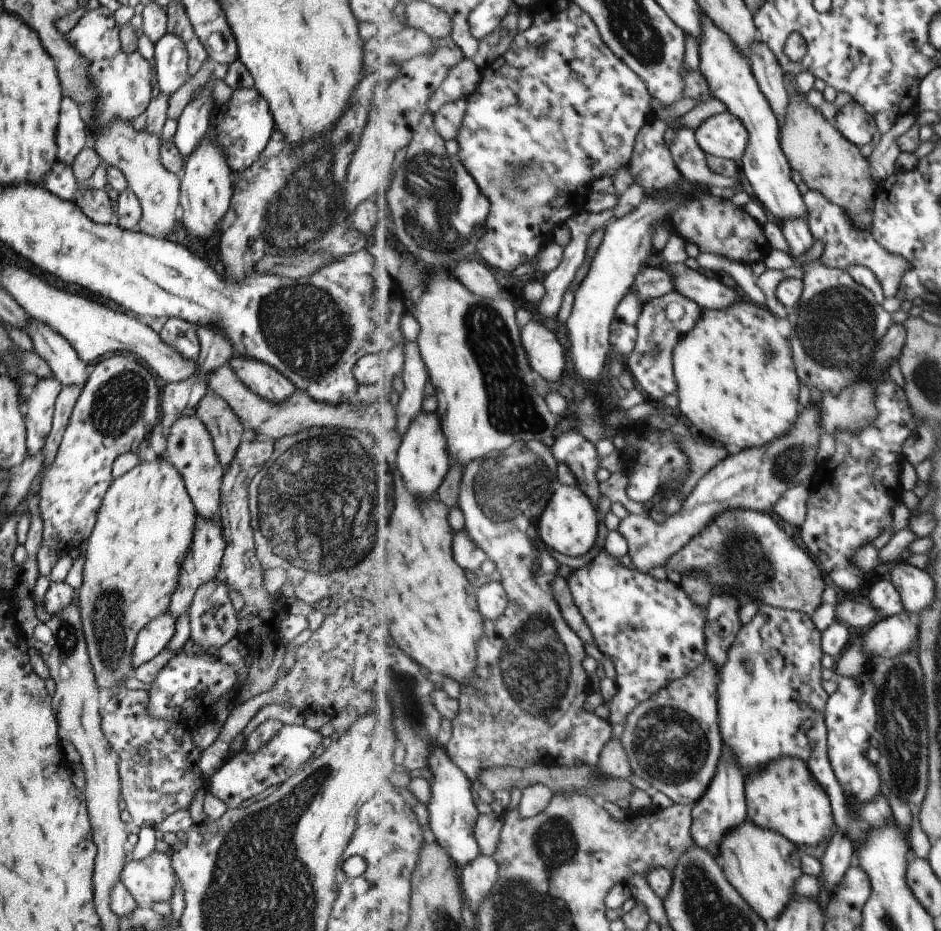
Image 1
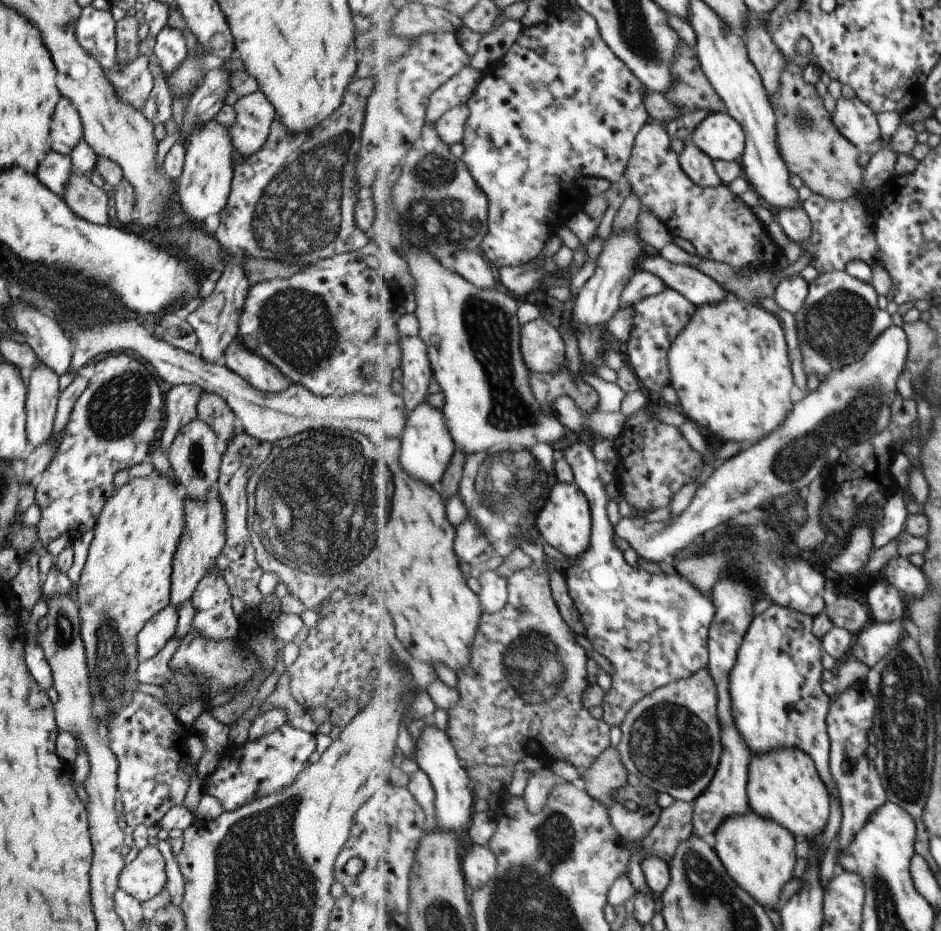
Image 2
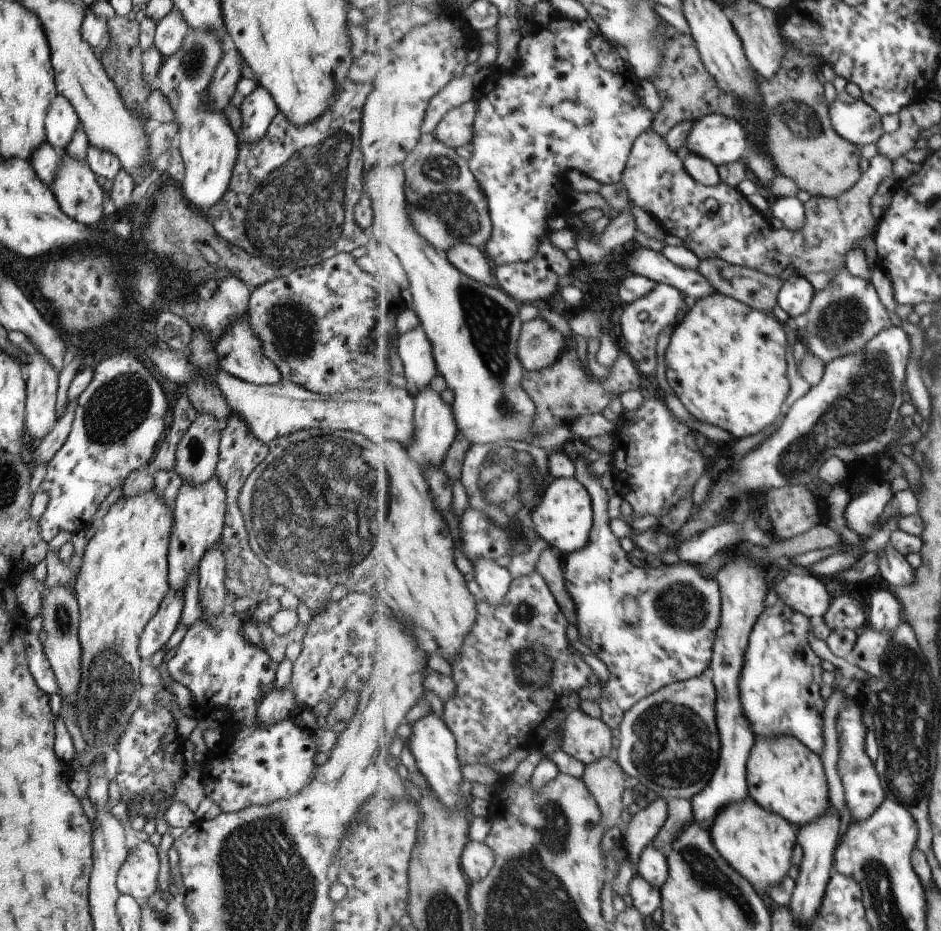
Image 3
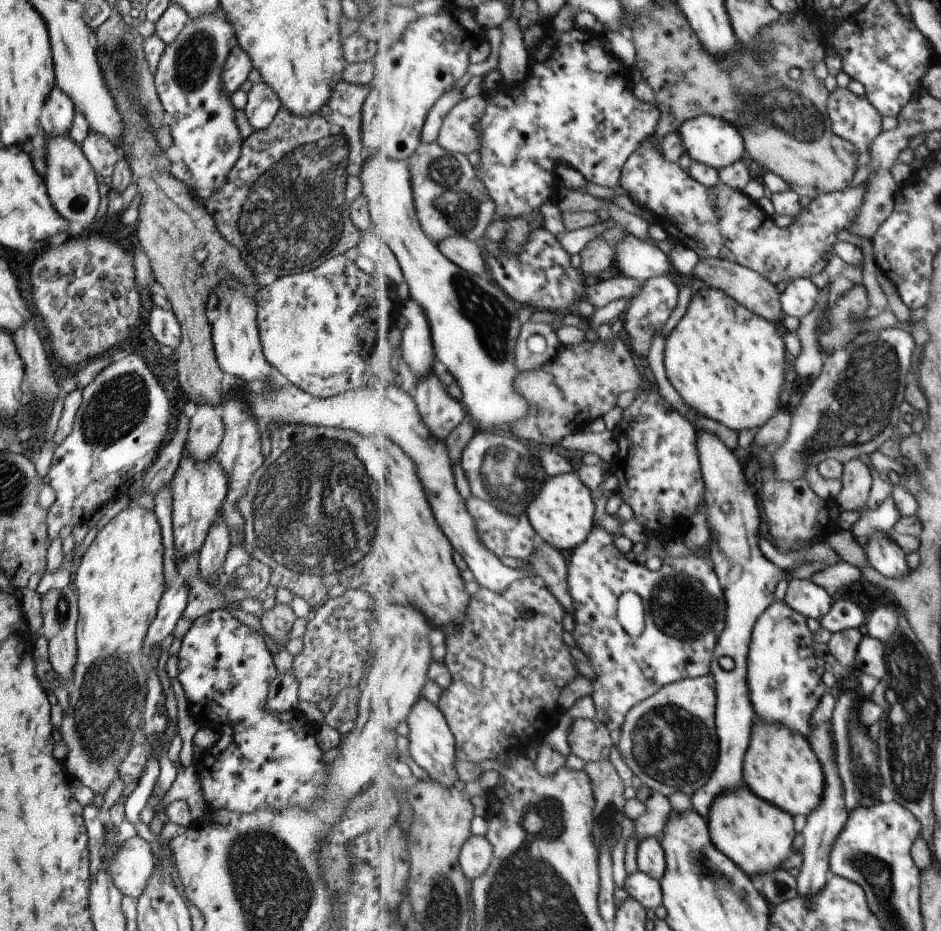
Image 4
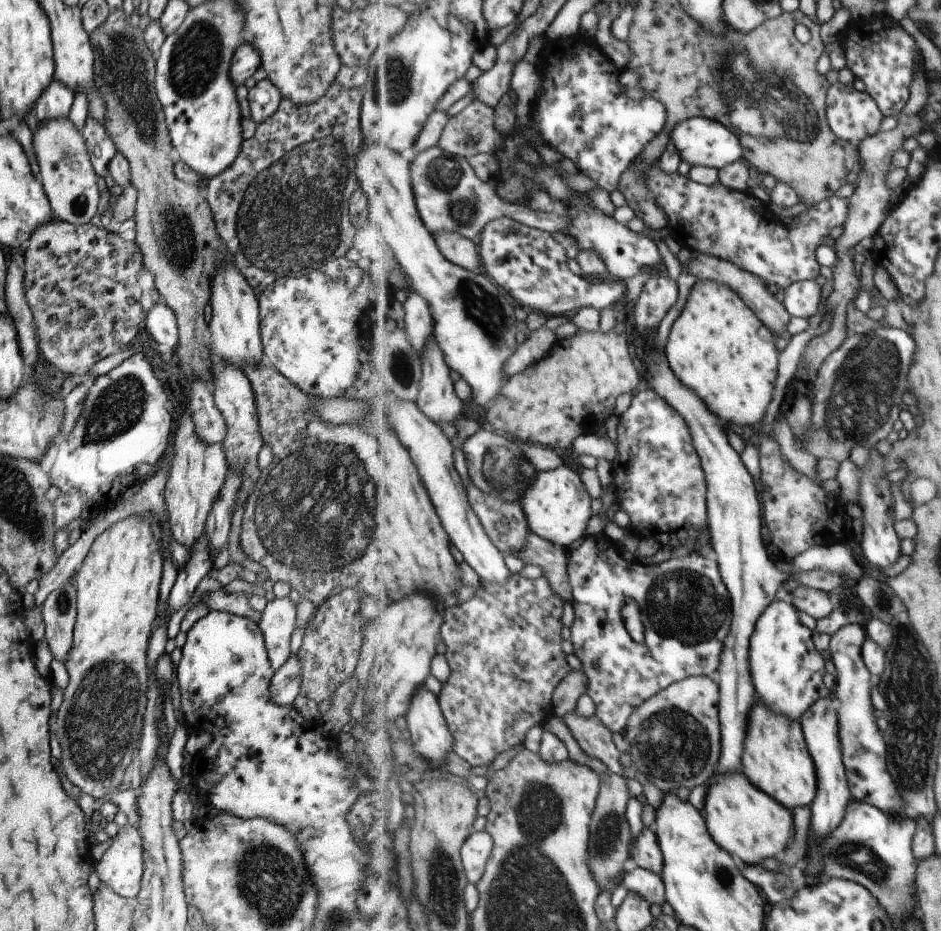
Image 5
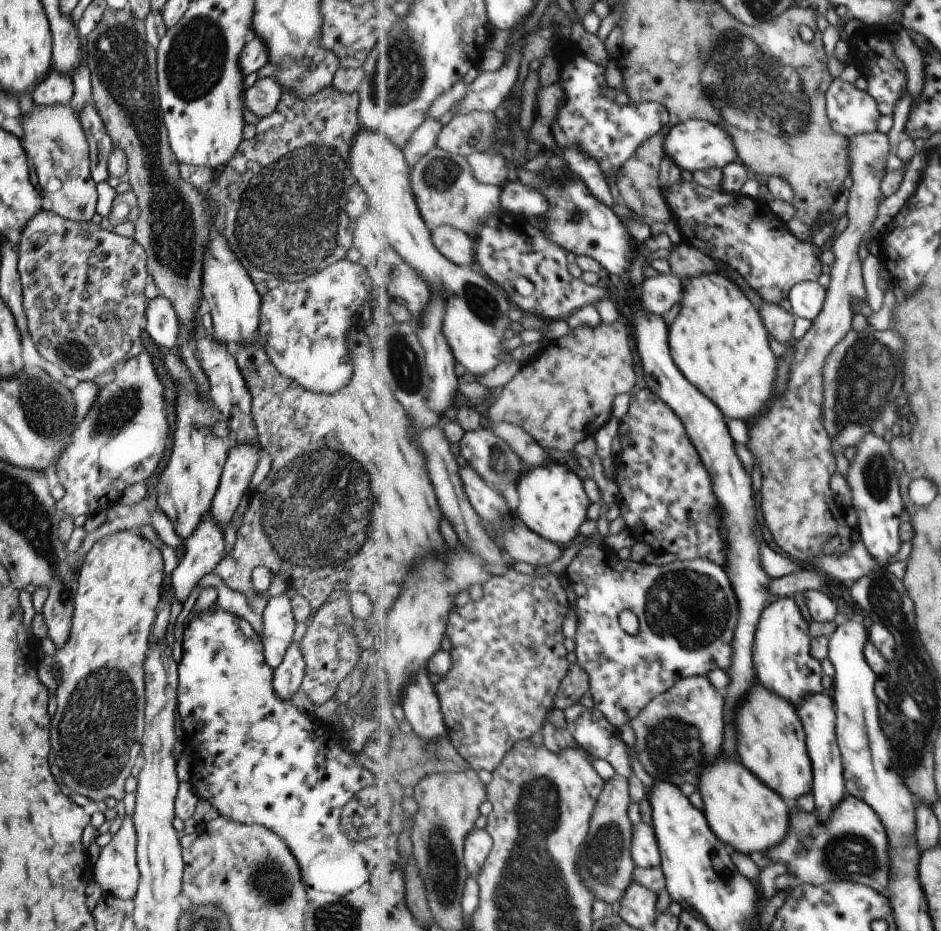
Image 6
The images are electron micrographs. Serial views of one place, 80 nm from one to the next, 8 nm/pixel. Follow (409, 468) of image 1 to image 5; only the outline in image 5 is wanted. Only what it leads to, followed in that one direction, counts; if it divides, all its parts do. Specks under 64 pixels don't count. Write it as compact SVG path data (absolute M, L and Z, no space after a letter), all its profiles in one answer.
M435 336L429 338L422 358L423 379L416 403L418 408L435 423L451 422L457 425L464 417L465 405L455 392L451 368L445 362L443 350Z

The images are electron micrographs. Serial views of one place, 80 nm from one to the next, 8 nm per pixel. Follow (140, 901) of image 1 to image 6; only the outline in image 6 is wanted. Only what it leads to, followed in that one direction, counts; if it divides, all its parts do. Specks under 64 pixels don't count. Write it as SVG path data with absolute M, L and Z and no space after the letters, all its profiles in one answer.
M125 814L119 830L101 848L92 864L93 880L103 894L119 899L134 898L138 884L136 844L132 819Z

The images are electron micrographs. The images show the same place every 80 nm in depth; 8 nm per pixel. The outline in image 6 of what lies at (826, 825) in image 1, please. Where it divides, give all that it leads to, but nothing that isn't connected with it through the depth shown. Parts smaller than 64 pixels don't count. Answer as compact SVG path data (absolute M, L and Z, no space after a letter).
M761 682L753 684L753 690L749 692L749 700L737 708L737 749L738 757L743 760L743 764L757 774L769 788L781 794L783 800L795 804L803 796L808 795L814 788L814 768L812 757L809 756L808 741L804 724L796 706L790 700L783 700L775 692L767 690Z

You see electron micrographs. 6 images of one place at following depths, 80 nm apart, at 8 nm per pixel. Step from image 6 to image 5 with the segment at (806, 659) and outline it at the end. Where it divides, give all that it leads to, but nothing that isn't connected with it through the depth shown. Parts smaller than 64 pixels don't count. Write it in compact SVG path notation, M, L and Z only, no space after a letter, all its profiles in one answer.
M773 602L756 625L752 637L751 672L755 692L761 702L777 714L785 714L793 722L801 722L805 712L821 698L834 695L823 682L825 658L815 645L815 630L809 630L799 621L799 611L793 603Z

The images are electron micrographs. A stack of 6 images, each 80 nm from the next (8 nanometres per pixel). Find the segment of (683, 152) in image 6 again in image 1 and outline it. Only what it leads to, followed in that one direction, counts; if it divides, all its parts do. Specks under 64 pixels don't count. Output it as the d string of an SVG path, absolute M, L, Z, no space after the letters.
M728 110L703 121L695 130L697 142L707 155L734 160L741 164L748 150L748 128Z

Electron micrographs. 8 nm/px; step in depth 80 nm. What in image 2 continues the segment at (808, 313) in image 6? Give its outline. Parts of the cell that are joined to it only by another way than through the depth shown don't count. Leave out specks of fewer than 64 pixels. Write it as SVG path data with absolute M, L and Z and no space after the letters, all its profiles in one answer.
M799 275L785 277L777 287L774 299L780 308L795 316L801 313L807 304L809 287L807 280Z

